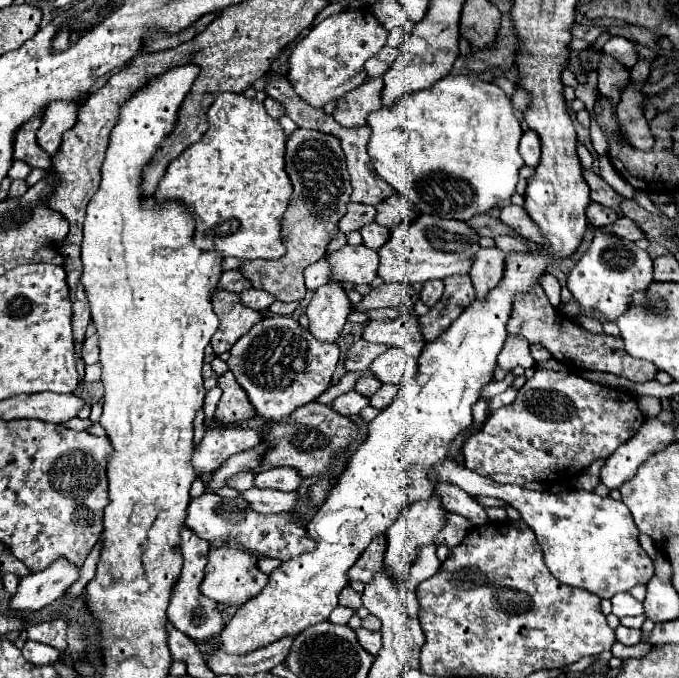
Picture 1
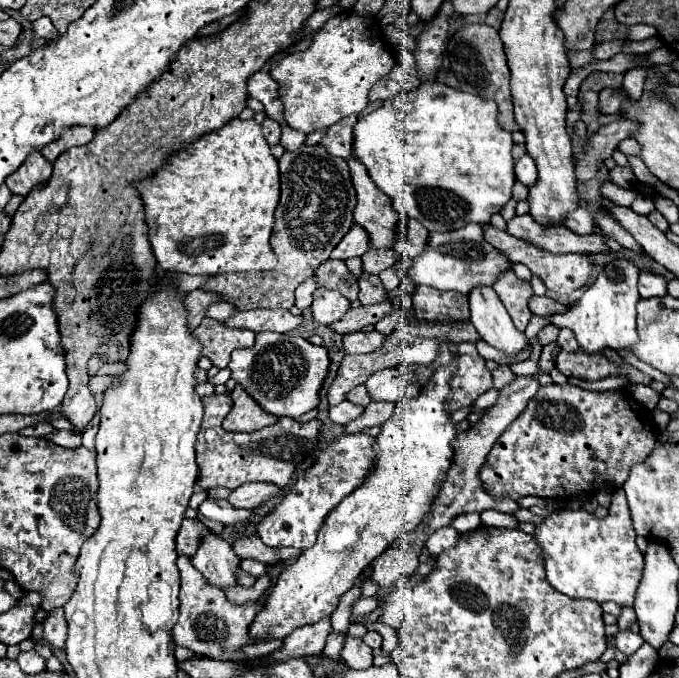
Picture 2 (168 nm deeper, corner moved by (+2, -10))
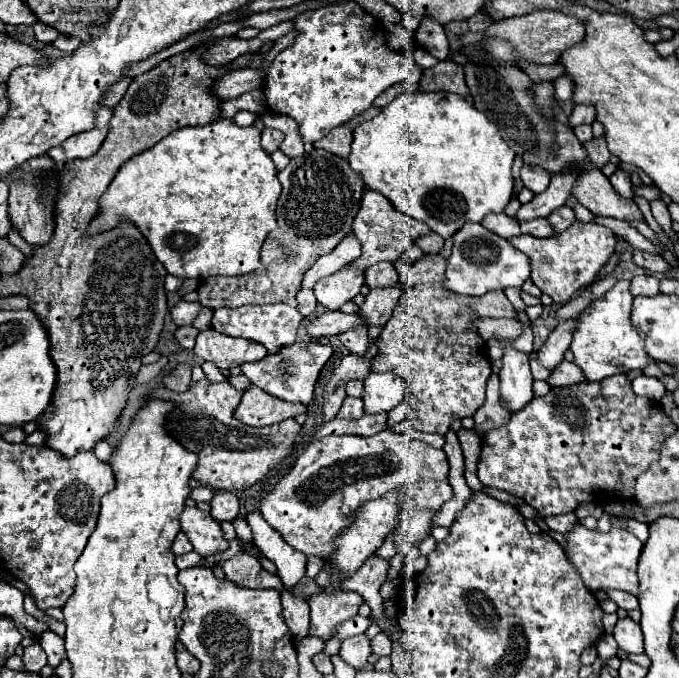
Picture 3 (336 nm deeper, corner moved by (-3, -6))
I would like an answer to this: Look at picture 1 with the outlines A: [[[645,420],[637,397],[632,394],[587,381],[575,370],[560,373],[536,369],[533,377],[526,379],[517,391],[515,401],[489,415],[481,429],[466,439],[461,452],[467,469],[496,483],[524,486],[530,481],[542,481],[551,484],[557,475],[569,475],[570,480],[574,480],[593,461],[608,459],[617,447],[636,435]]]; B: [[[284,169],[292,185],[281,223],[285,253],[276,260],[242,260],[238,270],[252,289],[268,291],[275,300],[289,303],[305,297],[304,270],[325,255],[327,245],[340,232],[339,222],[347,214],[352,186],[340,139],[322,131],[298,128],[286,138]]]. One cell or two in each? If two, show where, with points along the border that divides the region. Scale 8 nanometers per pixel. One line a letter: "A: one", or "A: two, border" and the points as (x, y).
A: one
B: one

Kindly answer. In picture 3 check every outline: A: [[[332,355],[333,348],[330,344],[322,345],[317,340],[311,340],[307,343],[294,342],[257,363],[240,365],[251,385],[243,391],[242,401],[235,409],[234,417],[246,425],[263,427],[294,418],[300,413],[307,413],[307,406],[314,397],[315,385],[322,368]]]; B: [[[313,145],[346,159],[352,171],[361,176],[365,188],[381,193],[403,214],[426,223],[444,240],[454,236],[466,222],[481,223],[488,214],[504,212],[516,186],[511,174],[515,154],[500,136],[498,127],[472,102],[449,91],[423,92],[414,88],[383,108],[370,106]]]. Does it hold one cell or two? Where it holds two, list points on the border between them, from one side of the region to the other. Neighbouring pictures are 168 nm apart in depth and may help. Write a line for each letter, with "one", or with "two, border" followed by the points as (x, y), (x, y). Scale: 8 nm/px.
A: two, border (251, 385), (255, 384), (268, 393), (284, 400), (302, 402), (307, 405)
B: two, border (381, 108), (375, 116), (358, 124), (353, 129), (350, 152), (347, 159)

